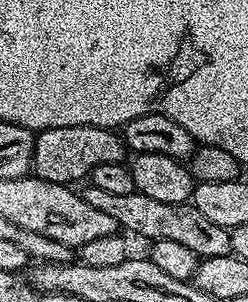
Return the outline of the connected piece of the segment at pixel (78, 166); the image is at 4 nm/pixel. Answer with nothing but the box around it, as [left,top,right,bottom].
[31,126,126,183]

